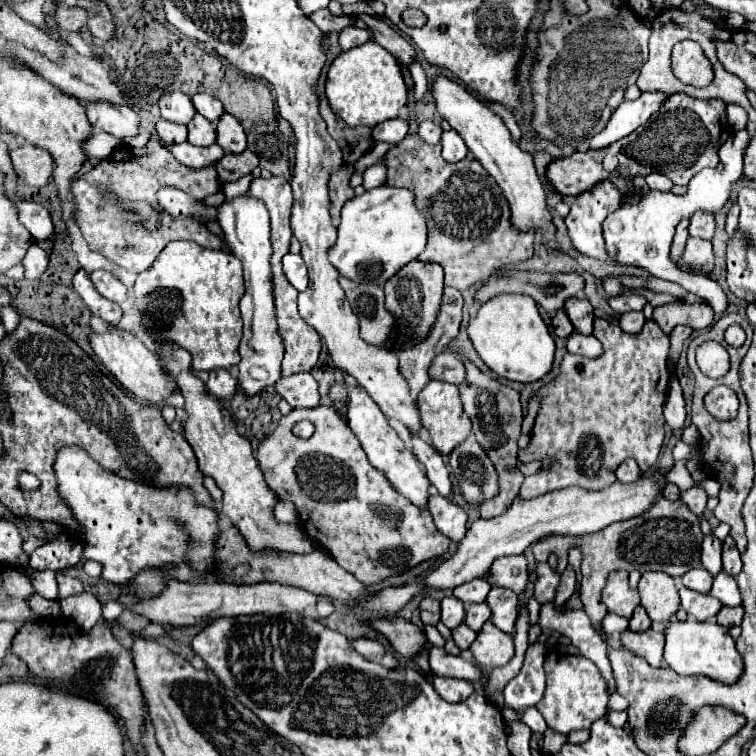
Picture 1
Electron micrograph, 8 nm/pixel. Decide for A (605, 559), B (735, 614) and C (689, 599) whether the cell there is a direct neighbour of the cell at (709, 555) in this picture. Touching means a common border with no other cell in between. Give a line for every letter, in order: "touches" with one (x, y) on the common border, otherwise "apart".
A: touches (700, 552)
B: apart
C: apart

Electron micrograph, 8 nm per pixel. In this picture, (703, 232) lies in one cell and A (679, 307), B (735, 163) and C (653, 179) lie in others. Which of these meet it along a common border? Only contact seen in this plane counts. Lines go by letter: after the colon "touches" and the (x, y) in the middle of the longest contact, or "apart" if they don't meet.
A: apart
B: touches (702, 210)
C: apart

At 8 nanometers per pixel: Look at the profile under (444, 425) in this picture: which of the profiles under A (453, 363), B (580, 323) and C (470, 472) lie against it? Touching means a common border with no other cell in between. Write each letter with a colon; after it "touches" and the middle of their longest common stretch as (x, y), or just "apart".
A: touches (444, 380)
B: apart
C: touches (459, 443)

